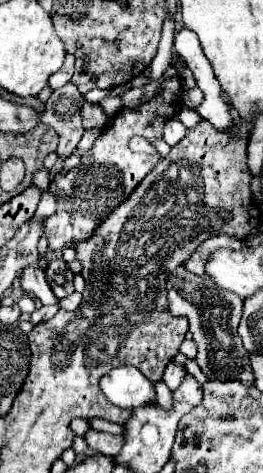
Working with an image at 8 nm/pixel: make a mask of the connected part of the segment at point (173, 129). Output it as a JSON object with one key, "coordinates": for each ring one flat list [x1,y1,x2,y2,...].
{"coordinates":[[171,119,169,123,165,123,165,129,163,129,163,141,167,141,171,147,177,145,187,133,187,127,179,121,179,119]]}

